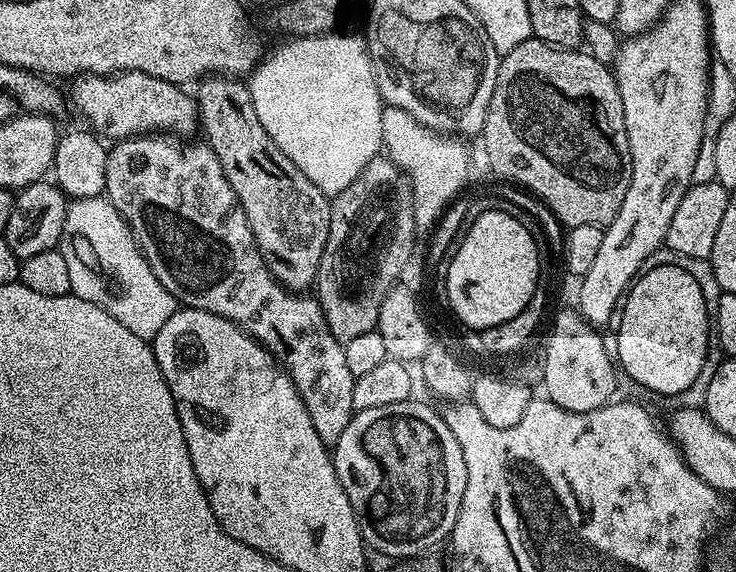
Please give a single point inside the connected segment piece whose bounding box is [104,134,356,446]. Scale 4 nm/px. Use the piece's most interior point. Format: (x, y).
(185, 217)

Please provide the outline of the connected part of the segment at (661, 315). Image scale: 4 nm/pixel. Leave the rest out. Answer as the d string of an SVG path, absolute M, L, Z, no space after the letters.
M672 265L658 266L656 271L649 271L646 277L648 280L639 281L640 288L631 289L632 304L623 305L624 329L620 328L617 331L618 364L642 387L662 396L678 394L694 382L702 369L702 362L706 357L707 338L710 335L710 317L698 282L686 270Z

